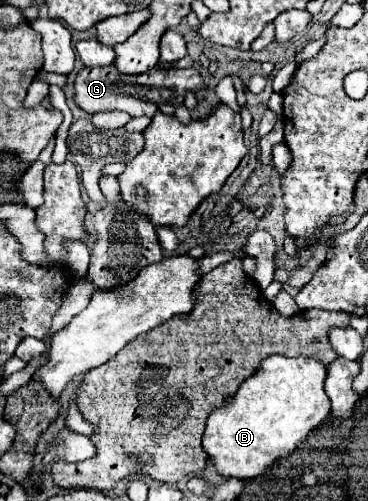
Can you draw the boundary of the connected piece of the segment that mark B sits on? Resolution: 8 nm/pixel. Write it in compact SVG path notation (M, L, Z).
M270 355L260 367L238 387L238 391L226 397L222 407L216 407L206 419L206 429L202 435L202 447L214 461L214 469L224 477L248 479L262 475L274 461L292 453L304 437L318 427L330 413L330 399L324 393L326 367L310 357L284 357Z

